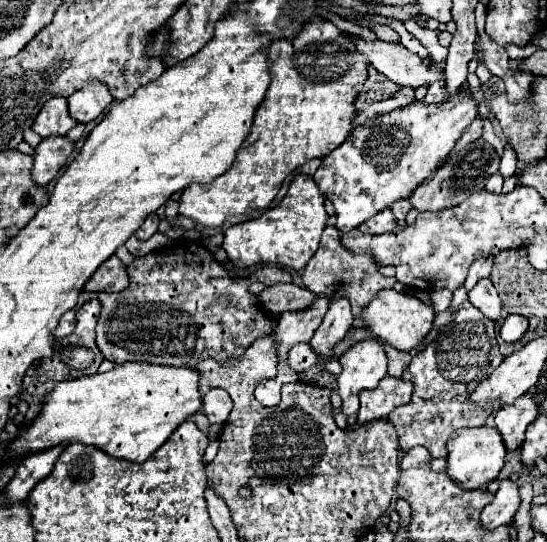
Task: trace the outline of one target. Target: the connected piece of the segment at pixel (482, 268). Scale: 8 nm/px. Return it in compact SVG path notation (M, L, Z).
M493 257L477 259L477 261L469 267L469 275L467 275L467 281L465 281L465 289L467 289L467 291L471 291L479 279L489 277L491 267L493 267Z

